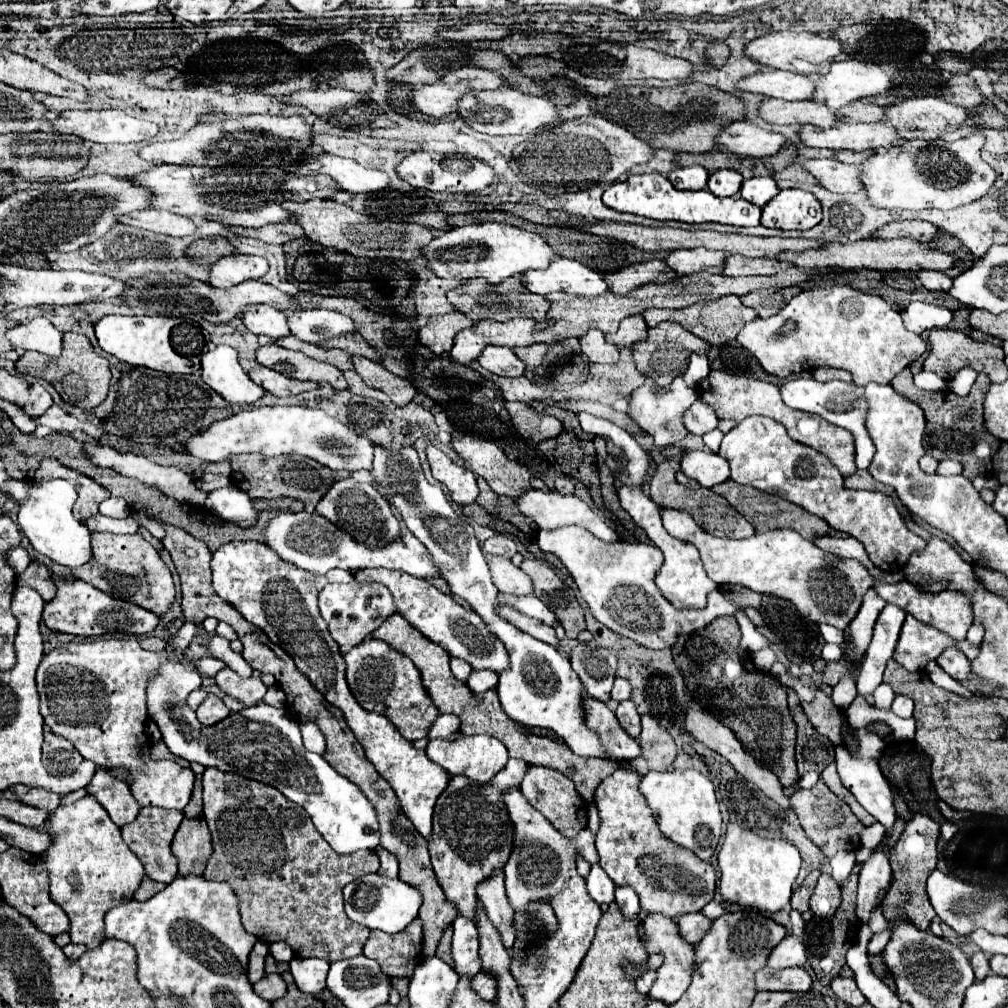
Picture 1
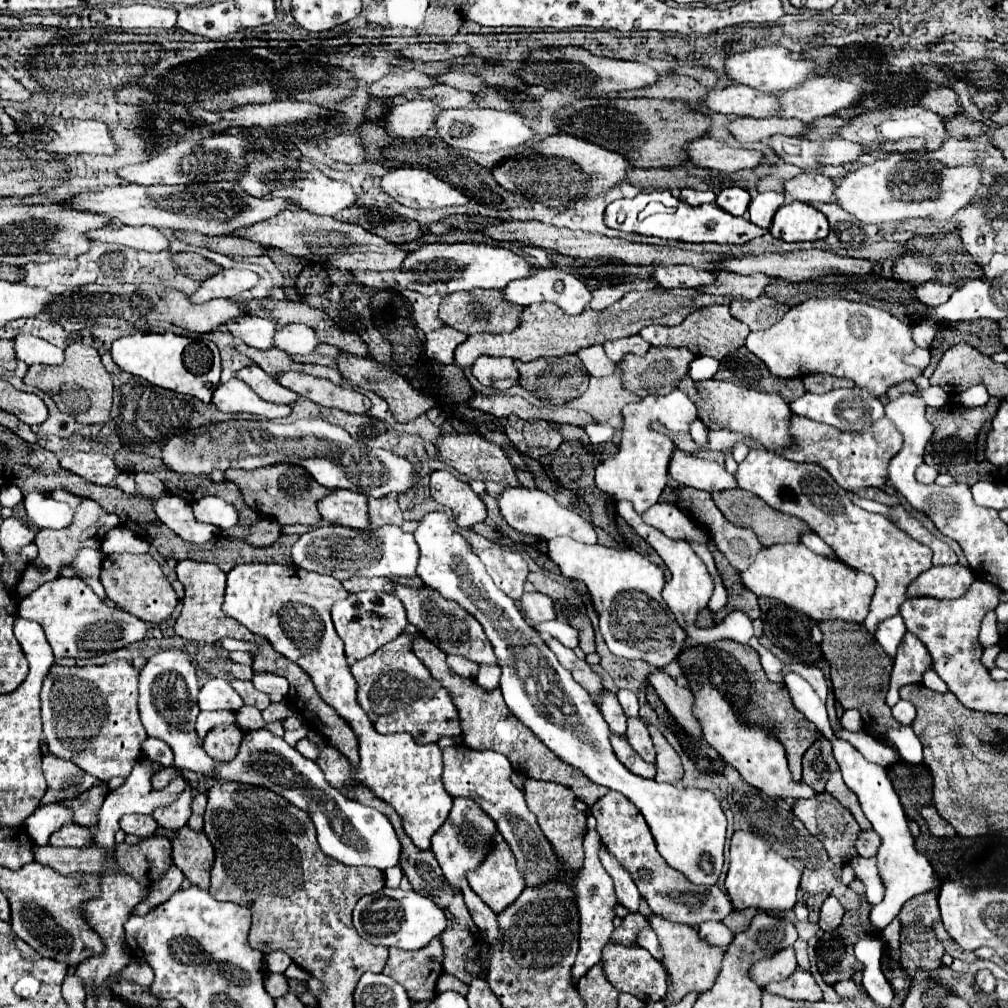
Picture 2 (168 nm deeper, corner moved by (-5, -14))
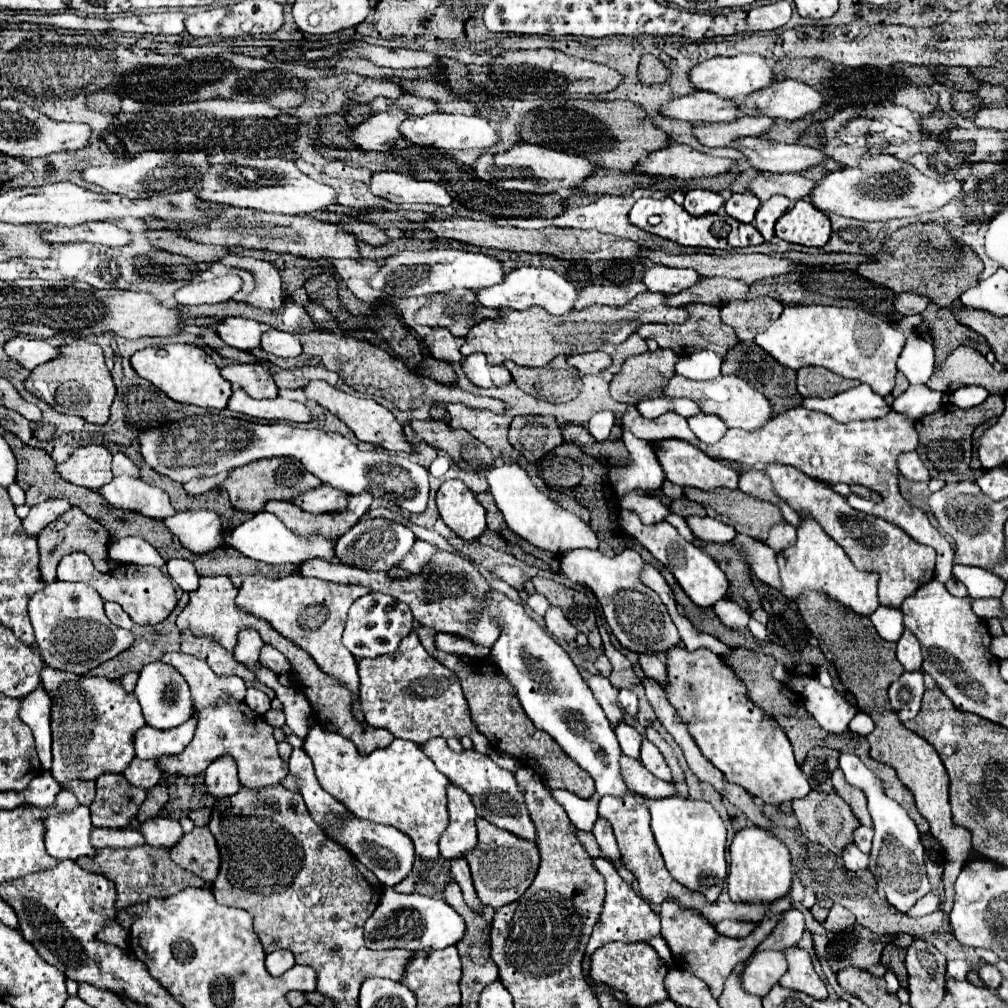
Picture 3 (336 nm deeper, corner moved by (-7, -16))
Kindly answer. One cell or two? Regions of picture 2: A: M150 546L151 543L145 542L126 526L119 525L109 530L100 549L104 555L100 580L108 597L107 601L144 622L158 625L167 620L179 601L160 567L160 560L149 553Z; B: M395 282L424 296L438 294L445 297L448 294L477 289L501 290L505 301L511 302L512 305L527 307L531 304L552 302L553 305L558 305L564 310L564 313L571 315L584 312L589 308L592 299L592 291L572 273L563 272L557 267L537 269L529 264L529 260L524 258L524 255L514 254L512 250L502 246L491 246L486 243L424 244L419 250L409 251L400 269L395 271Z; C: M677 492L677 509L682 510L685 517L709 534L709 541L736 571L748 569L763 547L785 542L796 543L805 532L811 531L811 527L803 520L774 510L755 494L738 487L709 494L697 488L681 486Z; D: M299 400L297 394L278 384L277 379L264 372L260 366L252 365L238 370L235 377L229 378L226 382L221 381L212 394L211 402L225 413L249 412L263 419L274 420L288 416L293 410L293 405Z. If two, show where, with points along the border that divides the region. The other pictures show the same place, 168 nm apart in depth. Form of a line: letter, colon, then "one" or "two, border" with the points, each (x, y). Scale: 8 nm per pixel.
A: two, border (148, 553), (124, 551), (104, 556)
B: two, border (537, 270), (534, 270), (527, 277), (510, 281), (501, 290)
C: two, border (711, 494), (713, 504), (735, 525), (749, 527), (756, 535), (756, 539), (762, 547)
D: two, border (235, 377), (242, 380), (266, 401), (292, 405)

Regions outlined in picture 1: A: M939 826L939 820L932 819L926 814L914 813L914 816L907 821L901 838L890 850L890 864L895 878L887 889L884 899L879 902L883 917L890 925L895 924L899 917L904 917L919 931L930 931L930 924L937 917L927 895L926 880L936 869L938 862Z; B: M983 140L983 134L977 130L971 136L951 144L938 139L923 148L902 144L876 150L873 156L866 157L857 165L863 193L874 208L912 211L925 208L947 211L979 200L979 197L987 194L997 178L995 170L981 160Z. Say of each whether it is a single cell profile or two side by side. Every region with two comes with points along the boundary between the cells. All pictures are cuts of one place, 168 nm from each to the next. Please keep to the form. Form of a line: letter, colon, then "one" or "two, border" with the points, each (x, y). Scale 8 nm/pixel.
A: one
B: one

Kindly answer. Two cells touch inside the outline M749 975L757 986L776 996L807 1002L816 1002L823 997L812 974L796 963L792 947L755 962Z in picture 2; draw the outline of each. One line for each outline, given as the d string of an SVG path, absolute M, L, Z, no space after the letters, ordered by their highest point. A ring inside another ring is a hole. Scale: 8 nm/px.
M789 947L771 955L771 957L755 962L749 975L757 986L764 989L770 983L783 982L786 978L792 976L796 968L799 968L799 966L796 963L794 948Z
M799 967L792 973L792 976L783 982L770 983L763 990L790 1000L816 1002L823 997L818 985L808 970Z

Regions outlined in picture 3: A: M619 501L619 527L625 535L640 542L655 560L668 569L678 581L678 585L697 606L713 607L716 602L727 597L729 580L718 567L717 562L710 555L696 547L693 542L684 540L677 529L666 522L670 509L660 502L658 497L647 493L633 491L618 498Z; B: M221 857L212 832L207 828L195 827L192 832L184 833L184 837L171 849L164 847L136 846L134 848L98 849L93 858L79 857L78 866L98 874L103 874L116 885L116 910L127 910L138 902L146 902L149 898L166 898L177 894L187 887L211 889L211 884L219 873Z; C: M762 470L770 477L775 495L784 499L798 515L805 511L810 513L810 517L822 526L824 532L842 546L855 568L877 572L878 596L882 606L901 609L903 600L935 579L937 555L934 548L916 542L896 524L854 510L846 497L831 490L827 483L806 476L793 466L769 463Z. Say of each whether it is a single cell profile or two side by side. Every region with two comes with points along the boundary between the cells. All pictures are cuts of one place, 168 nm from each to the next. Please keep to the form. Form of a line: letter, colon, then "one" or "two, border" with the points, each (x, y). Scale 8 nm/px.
A: two, border (620, 510), (623, 508), (633, 511), (643, 523), (664, 521)
B: two, border (170, 849), (170, 857), (176, 863), (210, 885)
C: one

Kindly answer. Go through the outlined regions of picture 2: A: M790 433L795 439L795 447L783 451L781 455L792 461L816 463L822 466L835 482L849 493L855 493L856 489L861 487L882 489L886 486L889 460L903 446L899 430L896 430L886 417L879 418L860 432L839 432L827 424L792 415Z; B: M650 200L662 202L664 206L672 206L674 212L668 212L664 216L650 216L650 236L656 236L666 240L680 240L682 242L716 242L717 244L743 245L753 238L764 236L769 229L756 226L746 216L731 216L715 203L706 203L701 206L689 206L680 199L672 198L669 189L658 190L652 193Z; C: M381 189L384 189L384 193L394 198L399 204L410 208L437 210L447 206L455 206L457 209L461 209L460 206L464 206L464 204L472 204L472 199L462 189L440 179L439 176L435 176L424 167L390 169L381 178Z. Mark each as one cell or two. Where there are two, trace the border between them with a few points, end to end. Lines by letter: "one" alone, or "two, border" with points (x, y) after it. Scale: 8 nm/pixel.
A: one
B: one
C: one

